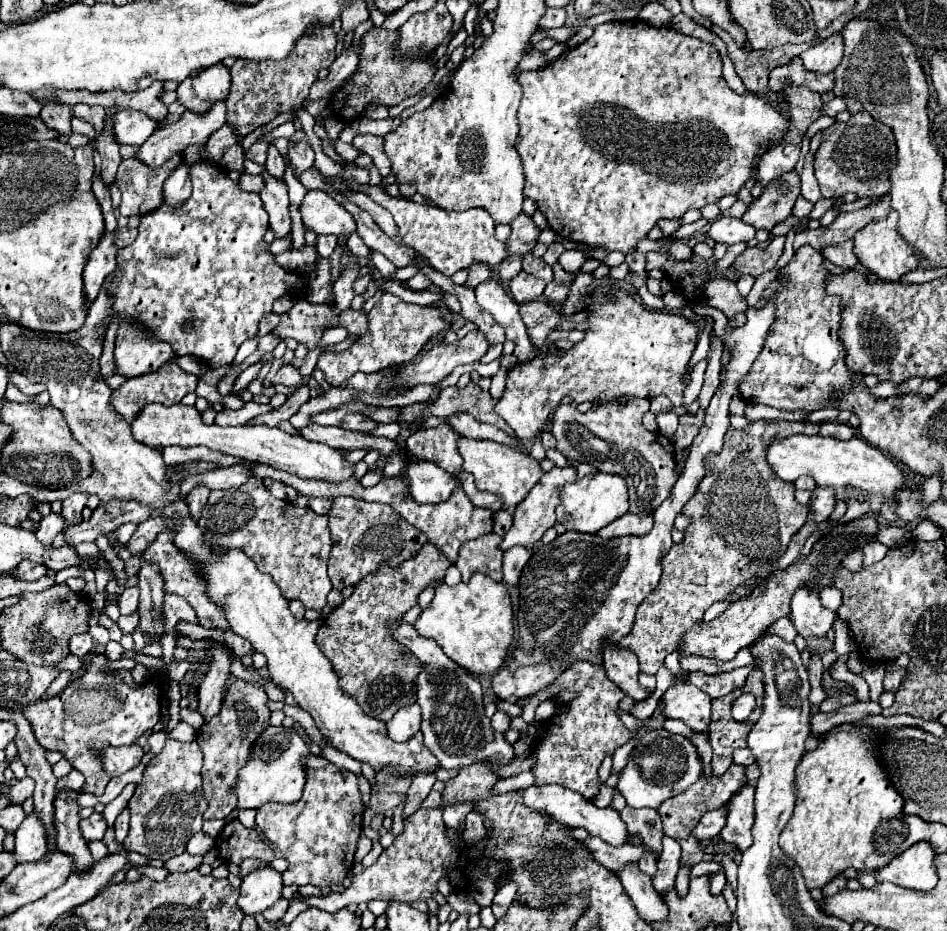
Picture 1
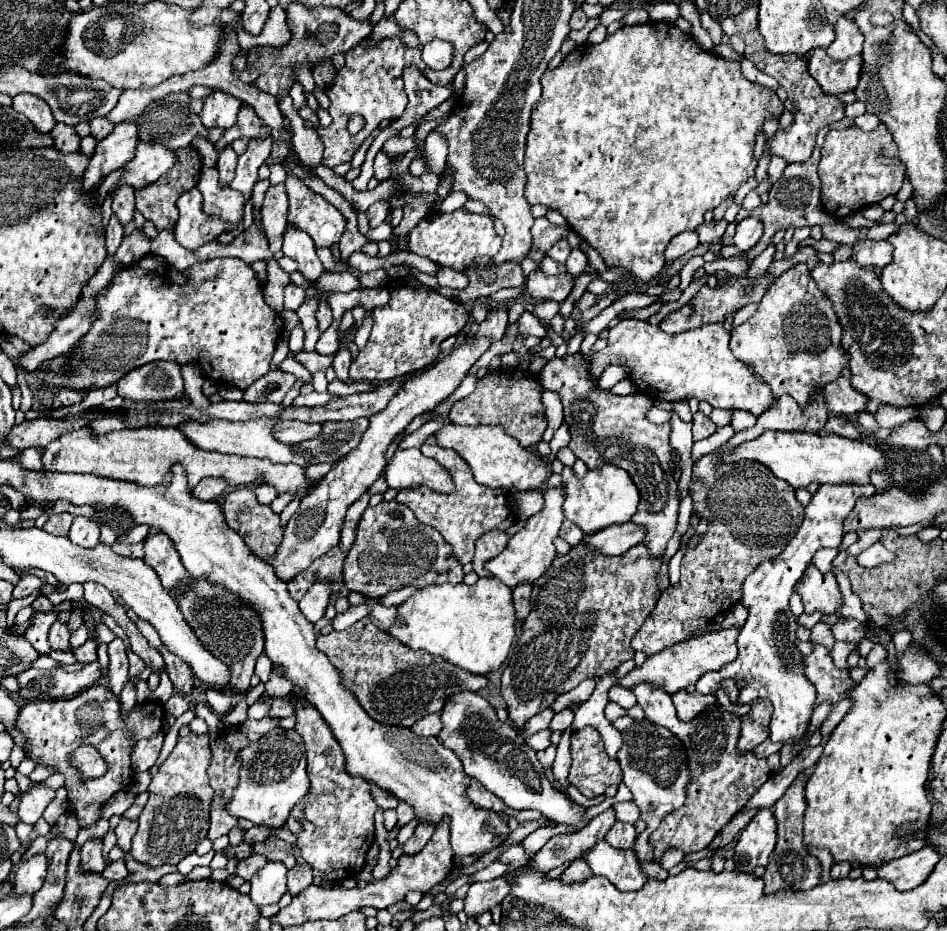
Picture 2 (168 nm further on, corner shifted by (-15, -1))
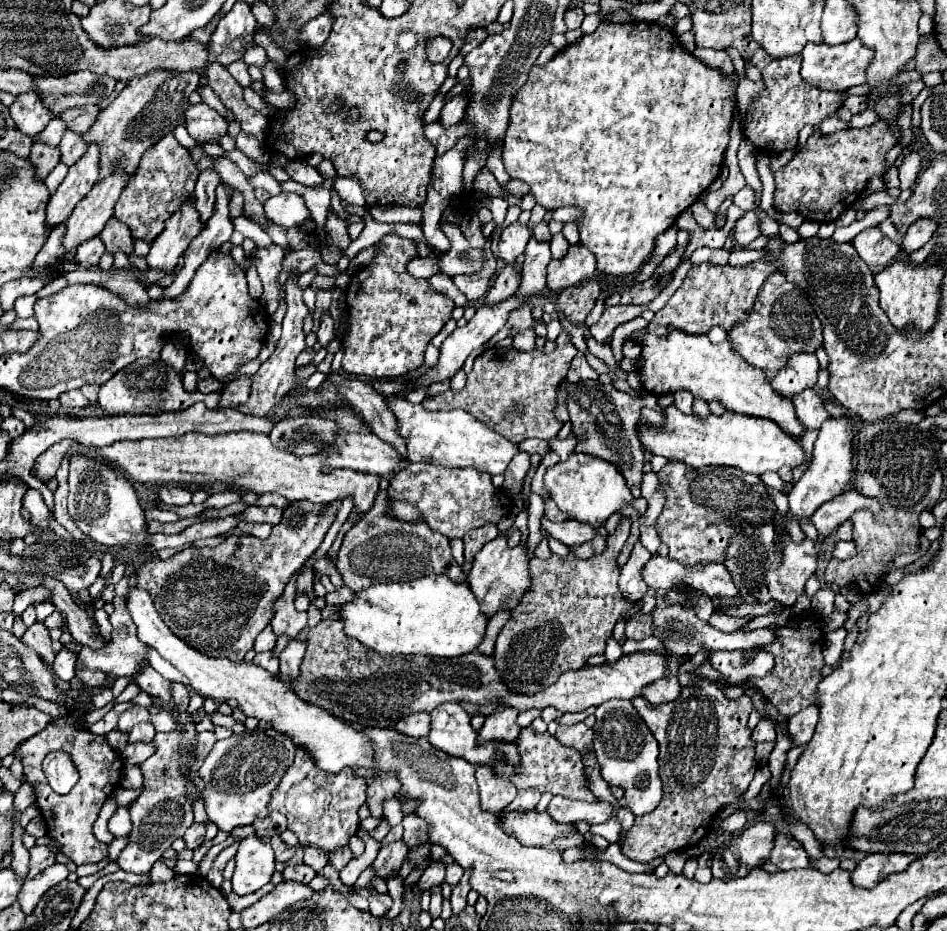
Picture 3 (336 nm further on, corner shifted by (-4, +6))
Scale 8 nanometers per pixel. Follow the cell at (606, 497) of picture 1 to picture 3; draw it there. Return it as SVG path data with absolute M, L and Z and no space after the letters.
M570 454L566 462L558 462L548 468L544 476L544 488L564 514L592 526L602 526L614 512L632 506L634 502L634 496L620 472L606 460L600 460L592 454Z

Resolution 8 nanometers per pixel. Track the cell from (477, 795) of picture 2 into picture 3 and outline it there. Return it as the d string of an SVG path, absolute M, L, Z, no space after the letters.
M476 768L474 776L478 780L480 804L486 810L498 814L504 806L508 806L516 798L516 788L512 784L500 784L500 780L496 780L492 772L488 772L488 768Z

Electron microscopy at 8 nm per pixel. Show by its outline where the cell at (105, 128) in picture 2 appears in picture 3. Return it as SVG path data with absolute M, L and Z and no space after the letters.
M68 130L68 132L64 134L62 142L60 142L60 152L62 152L62 158L60 158L60 160L62 160L64 164L72 166L72 164L86 152L86 148L88 148L88 144L86 144L84 136L82 136L80 132Z

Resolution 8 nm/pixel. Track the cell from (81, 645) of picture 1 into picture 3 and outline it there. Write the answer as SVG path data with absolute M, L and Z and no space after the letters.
M62 646L62 650L56 654L54 660L54 672L58 674L58 678L62 678L64 682L70 682L74 678L74 664L76 664L76 654L66 650L66 646Z

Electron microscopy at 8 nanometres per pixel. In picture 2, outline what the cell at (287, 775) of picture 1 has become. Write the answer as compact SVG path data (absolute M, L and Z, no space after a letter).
M273 727L259 741L249 743L239 751L239 783L227 803L227 811L237 819L247 819L253 825L281 827L285 825L289 811L309 793L305 747L301 737L293 729Z

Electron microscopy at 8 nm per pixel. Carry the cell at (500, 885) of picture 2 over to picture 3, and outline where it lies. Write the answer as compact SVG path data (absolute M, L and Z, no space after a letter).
M456 862L448 864L448 868L446 868L446 882L450 886L456 886L456 884L460 884L460 878L462 878L462 868Z

